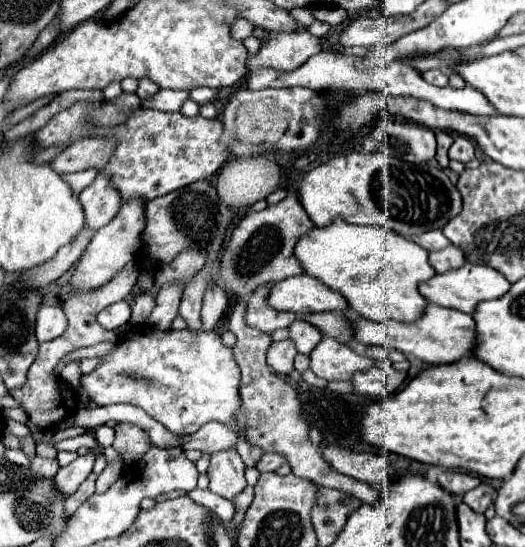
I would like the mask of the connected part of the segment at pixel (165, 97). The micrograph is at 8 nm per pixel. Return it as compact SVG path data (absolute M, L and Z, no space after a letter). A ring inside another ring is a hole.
M161 90L157 92L151 100L143 100L143 106L151 106L163 112L179 112L179 108L183 106L183 102L189 98L189 92L185 90Z

